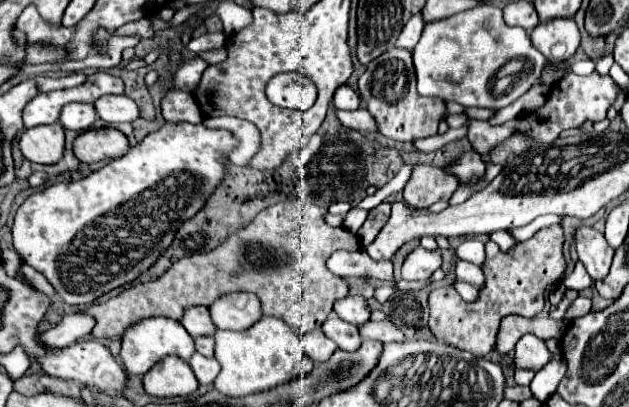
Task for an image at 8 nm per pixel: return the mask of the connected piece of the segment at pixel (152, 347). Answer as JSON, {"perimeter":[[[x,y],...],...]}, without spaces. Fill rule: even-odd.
{"perimeter":[[[163,316],[143,318],[131,324],[121,336],[121,362],[129,374],[145,374],[149,368],[155,366],[155,362],[171,354],[183,360],[189,360],[193,352],[195,352],[195,346],[189,332],[177,320],[163,318]]]}

